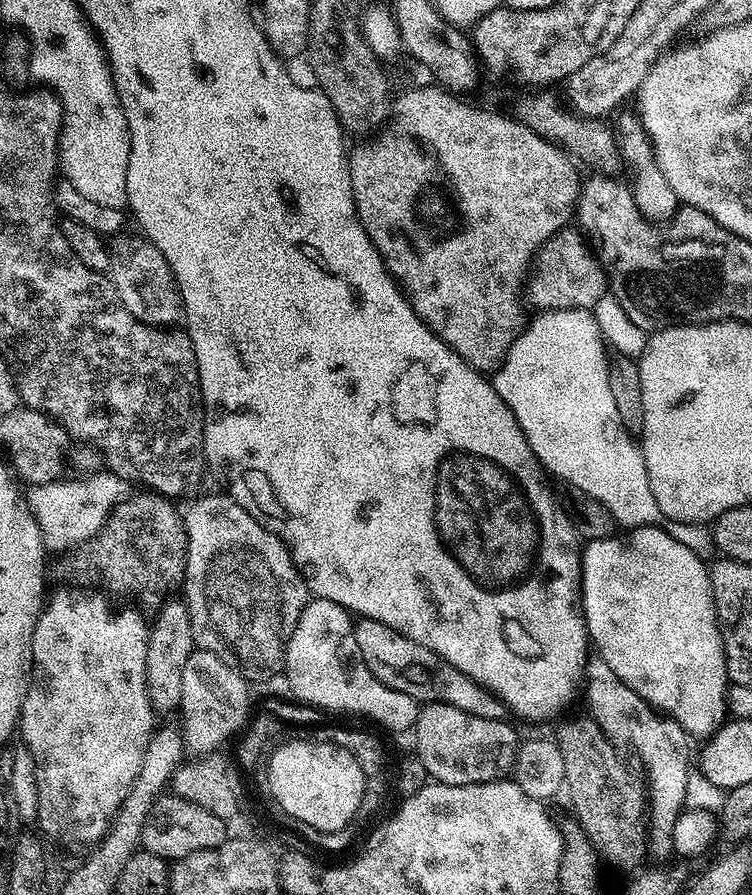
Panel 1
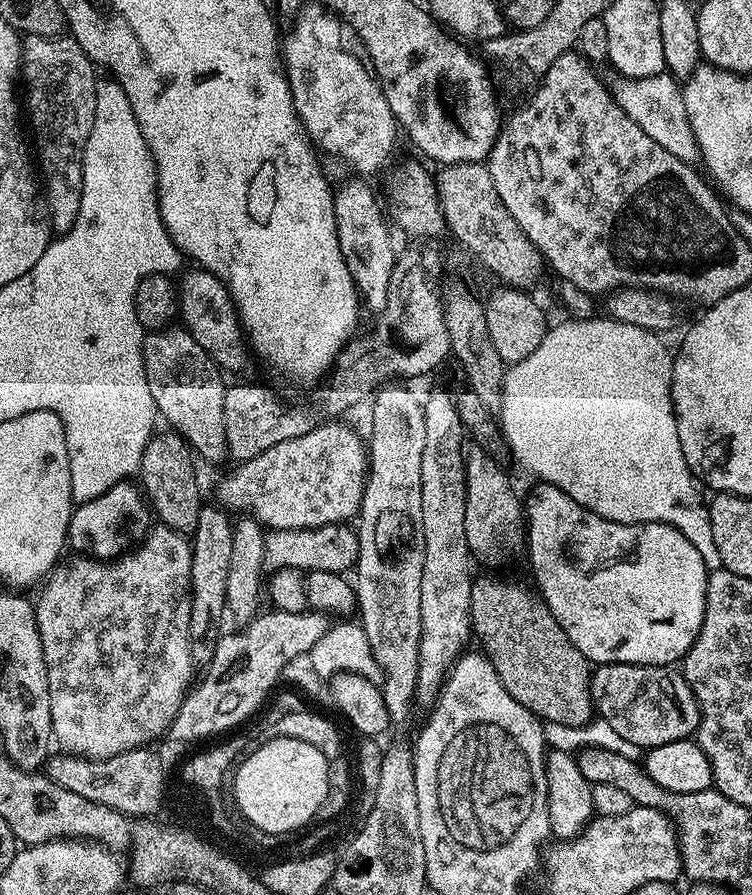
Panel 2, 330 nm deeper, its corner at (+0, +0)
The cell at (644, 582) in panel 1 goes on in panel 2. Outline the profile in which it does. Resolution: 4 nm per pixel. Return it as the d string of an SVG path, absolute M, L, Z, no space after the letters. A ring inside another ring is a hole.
M543 482L535 485L532 497L526 500L526 560L532 563L532 572L536 575L535 587L542 597L544 605L554 614L558 626L566 630L566 638L582 650L582 654L593 665L602 664L662 664L675 665L683 661L686 653L692 649L698 634L702 630L704 611L706 610L706 586L709 569L702 562L702 554L672 524L619 524L610 522L590 510L586 510L574 498L570 498L553 484Z

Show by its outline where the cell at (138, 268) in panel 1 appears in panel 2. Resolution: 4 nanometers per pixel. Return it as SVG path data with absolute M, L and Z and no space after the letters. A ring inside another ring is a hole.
M169 326L149 331L144 337L144 365L146 378L150 382L150 394L154 394L157 413L172 423L169 425L187 440L189 448L199 459L201 456L212 464L218 463L219 460L227 461L229 455L228 426L224 410L225 377L221 369L217 368L215 362L206 354L206 350L198 346L198 342L189 334L188 329L183 326Z

